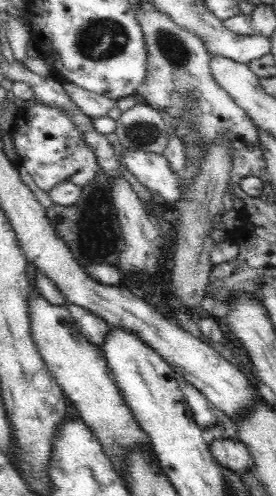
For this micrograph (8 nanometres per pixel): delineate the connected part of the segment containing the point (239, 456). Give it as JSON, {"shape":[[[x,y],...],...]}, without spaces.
{"shape":[[[208,439],[208,443],[209,451],[218,465],[236,472],[236,474],[251,472],[254,468],[254,461],[252,461],[248,449],[240,441]]]}

